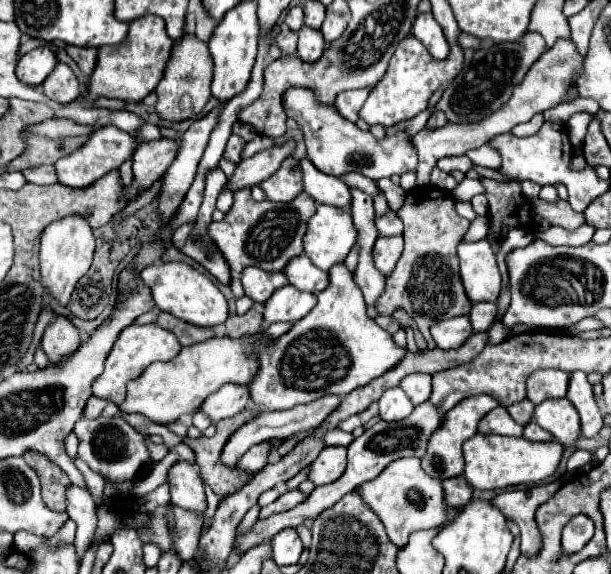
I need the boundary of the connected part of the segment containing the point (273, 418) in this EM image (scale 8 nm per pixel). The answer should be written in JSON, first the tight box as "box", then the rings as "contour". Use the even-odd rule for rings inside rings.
{"box":[221,396,341,464],"contour":[[[325,396],[319,398],[315,402],[309,402],[305,406],[297,406],[291,410],[281,410],[281,412],[261,412],[257,418],[249,420],[247,424],[243,424],[229,440],[229,444],[225,444],[225,452],[221,454],[225,460],[225,464],[237,464],[237,460],[243,456],[243,452],[247,452],[251,446],[271,440],[271,438],[289,438],[291,434],[297,434],[301,430],[309,430],[309,428],[317,428],[321,426],[321,422],[333,412],[337,410],[337,406],[341,404],[341,396]]]}

